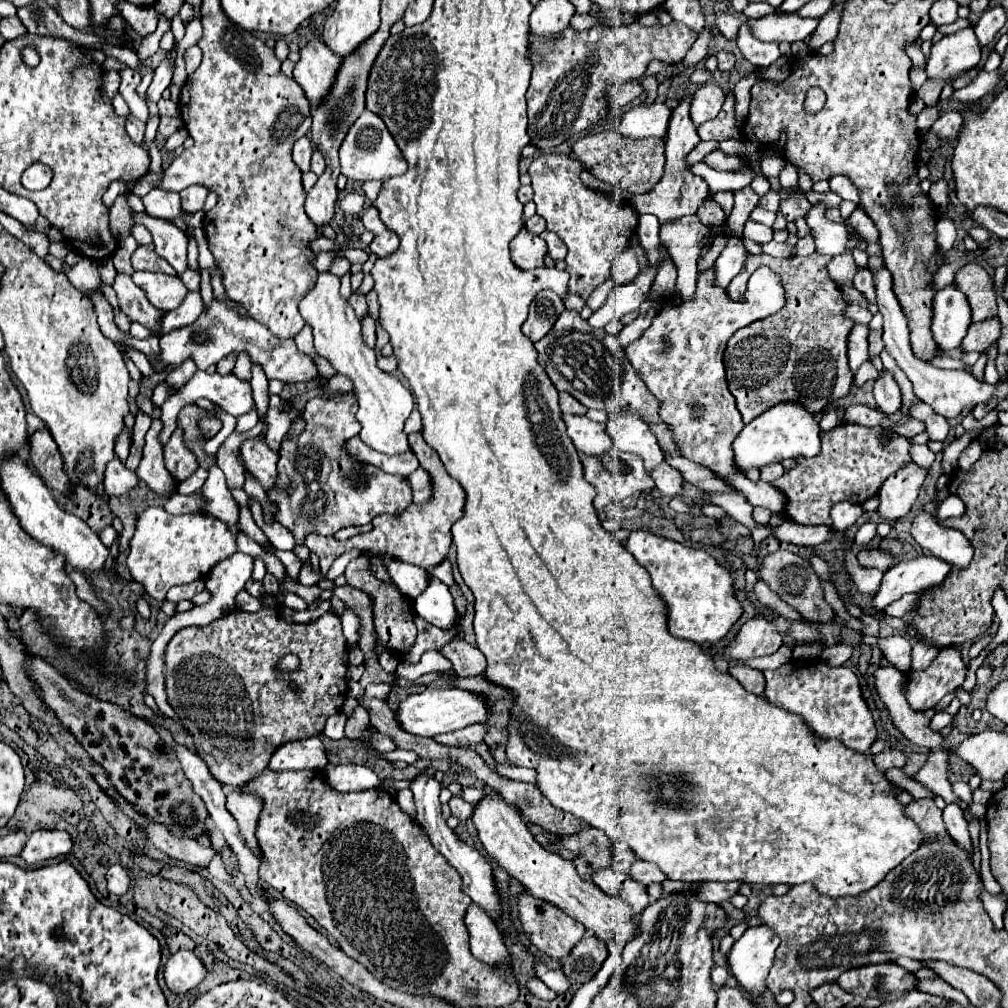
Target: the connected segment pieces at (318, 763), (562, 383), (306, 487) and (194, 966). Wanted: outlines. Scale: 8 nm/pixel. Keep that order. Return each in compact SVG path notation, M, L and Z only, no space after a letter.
M320 737L300 739L294 743L284 743L272 755L268 769L272 771L298 771L298 769L324 769L328 757Z
M564 311L554 323L552 331L536 341L534 347L538 349L538 363L544 367L558 391L570 393L588 409L604 409L606 413L618 413L620 409L638 415L646 425L650 425L668 457L682 457L678 443L674 443L670 425L662 423L662 417L658 415L658 399L650 395L646 383L642 383L642 377L626 359L618 337L608 335L606 329L590 327L588 321L576 311Z
M352 393L314 397L302 413L306 419L304 433L282 441L278 461L280 487L268 491L268 499L278 505L276 521L294 533L296 545L302 545L308 533L334 535L342 527L366 525L382 513L402 515L412 503L404 477L388 475L378 467L362 465L342 455L342 443L360 431L356 411L358 401Z
M178 951L166 961L164 979L174 993L186 993L196 989L208 975L206 965L196 957L194 951Z

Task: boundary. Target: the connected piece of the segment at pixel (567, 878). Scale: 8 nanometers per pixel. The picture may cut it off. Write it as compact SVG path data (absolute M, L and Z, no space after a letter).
M490 791L476 805L472 821L476 825L478 839L482 841L490 857L494 857L502 869L506 869L514 879L518 879L528 893L558 905L568 915L584 923L586 929L594 931L594 935L602 941L616 939L618 947L624 947L626 941L630 941L636 935L638 919L632 915L630 907L620 897L610 897L604 891L600 891L596 885L584 881L578 875L572 861L544 849L528 831L528 825L522 819L522 813L510 803L506 803L498 791Z

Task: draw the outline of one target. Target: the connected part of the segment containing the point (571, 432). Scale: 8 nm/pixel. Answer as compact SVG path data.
M564 415L562 419L568 427L566 429L568 437L572 439L580 453L602 455L610 449L612 439L604 423L596 423L592 419L586 419L584 415Z

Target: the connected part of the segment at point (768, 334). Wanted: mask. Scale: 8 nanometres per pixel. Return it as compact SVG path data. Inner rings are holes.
M818 253L808 257L794 255L792 259L748 255L746 267L730 281L726 289L728 297L741 300L750 275L758 267L768 265L782 277L786 289L786 305L778 313L742 327L740 335L730 337L724 353L728 387L744 423L750 423L766 409L784 401L800 403L814 415L850 393L854 373L848 367L846 343L854 321L844 315L848 303L842 297L840 285L828 277L828 263L830 259ZM770 381L772 387L762 387Z

